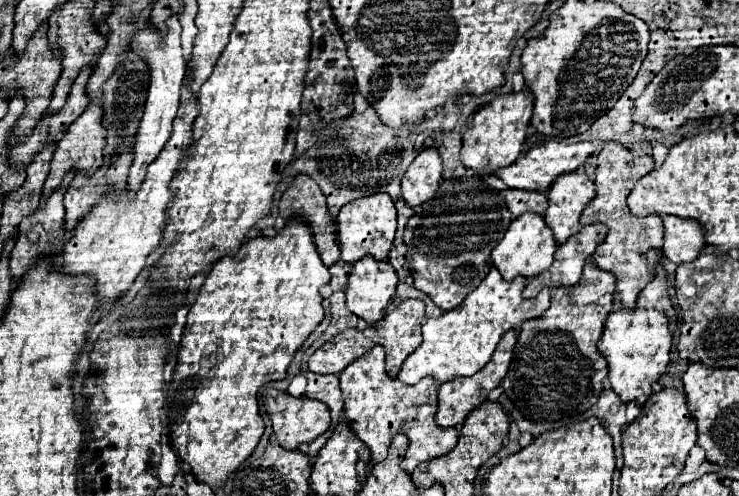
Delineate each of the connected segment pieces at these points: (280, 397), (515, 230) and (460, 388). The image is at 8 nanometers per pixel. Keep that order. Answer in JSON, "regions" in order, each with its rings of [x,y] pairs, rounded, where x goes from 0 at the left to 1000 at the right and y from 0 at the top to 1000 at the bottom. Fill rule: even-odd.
{"regions":[[[[371,790],[371,794],[360,798],[357,810],[360,810],[363,843],[371,863],[371,879],[376,887],[376,895],[387,907],[401,907],[409,895],[419,895],[422,887],[428,887],[430,879],[436,879],[447,863],[444,823],[428,806],[417,806],[411,798],[398,802],[390,790]]],[[[706,431],[690,452],[677,492],[666,504],[663,520],[668,540],[679,552],[682,565],[690,565],[698,556],[723,560],[736,544],[742,544],[742,536],[750,528],[750,508],[752,508],[752,484],[747,476],[747,464],[739,456],[736,440],[728,431]]],[[[690,665],[687,673],[682,673],[682,681],[677,685],[677,698],[671,702],[671,714],[666,718],[666,730],[660,730],[660,738],[655,738],[655,746],[650,746],[650,754],[641,754],[639,762],[614,762],[612,770],[604,770],[595,778],[593,790],[593,831],[590,831],[590,855],[595,855],[598,863],[617,863],[622,855],[628,855],[631,839],[650,819],[652,810],[660,806],[660,794],[666,782],[677,778],[690,726],[693,726],[693,706],[698,694],[698,673]]]]}

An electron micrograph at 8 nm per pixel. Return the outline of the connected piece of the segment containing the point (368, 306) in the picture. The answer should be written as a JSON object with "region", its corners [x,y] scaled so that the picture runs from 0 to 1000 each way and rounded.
{"region":[[[495,516],[476,536],[468,585],[468,617],[498,653],[520,641],[522,621],[536,597],[539,556],[528,528]]]}

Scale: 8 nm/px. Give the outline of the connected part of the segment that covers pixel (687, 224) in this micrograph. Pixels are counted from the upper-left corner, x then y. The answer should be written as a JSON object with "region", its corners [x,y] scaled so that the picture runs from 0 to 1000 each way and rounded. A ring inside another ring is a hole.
{"region":[[[899,435],[899,500],[896,512],[912,528],[926,532],[945,520],[953,504],[950,456],[939,444],[923,444],[917,435]]]}

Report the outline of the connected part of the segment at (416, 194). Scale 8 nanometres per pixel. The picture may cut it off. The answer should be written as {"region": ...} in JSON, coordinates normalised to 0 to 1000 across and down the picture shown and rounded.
{"region":[[[590,298],[571,302],[544,359],[544,399],[555,419],[579,407],[598,359],[598,319]]]}

